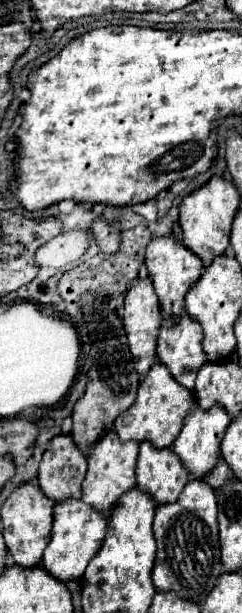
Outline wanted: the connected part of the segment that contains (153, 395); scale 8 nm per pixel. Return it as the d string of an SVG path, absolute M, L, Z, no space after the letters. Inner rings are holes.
M154 364L148 372L148 376L140 382L138 388L138 398L132 404L130 410L126 410L122 416L116 418L114 422L114 430L118 432L118 438L122 442L150 442L154 448L170 448L178 436L178 432L182 430L182 420L186 416L186 412L190 412L190 408L194 408L196 404L196 396L182 388L168 372L168 368L164 364Z

